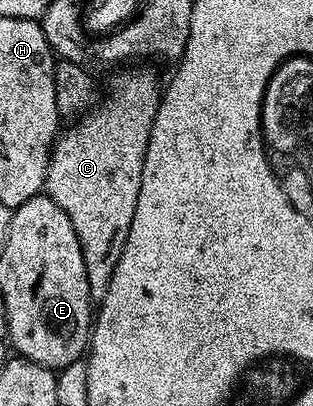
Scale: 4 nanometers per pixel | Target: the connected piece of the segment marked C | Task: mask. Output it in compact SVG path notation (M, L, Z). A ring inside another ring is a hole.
M137 66L134 70L125 70L109 82L109 91L104 91L98 105L86 110L80 118L60 131L49 154L49 167L45 177L44 193L48 194L63 212L79 236L83 252L83 264L87 268L87 284L94 299L101 299L115 276L115 264L123 256L123 244L127 244L127 232L131 228L131 219L135 216L135 200L139 200L139 188L143 180L143 160L147 144L151 140L151 128L155 124L155 112L163 93L163 82L157 79L153 70L144 70Z

